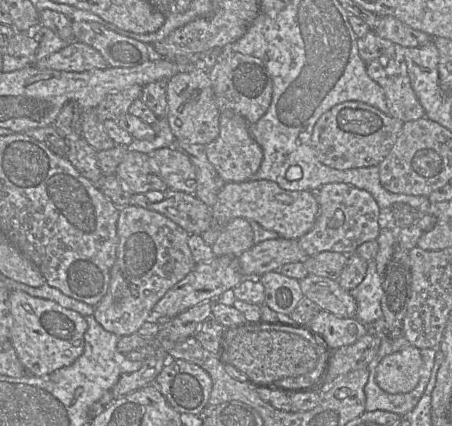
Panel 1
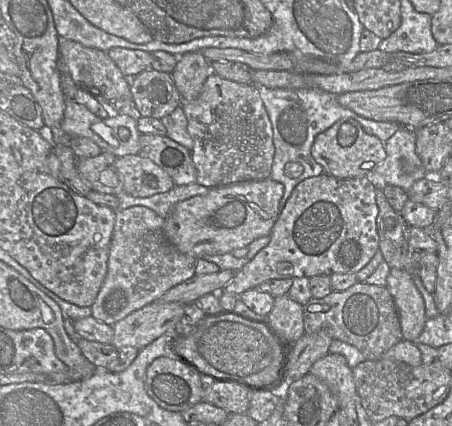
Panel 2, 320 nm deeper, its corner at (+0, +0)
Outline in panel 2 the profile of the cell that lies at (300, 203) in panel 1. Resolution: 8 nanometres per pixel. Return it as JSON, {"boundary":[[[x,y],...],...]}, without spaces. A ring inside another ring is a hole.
{"boundary":[[[271,178],[246,181],[222,187],[210,188],[204,195],[197,195],[175,205],[164,220],[164,235],[179,252],[202,258],[205,255],[220,255],[249,246],[260,237],[270,235],[281,210],[279,203],[284,194],[284,185]]]}

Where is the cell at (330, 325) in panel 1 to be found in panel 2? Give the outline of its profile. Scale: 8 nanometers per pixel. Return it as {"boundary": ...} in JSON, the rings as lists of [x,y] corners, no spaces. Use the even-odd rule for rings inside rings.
{"boundary":[[[328,353],[312,365],[310,373],[328,386],[337,399],[339,408],[344,408],[350,403],[355,403],[356,406],[358,394],[353,379],[353,369],[348,366],[346,359],[342,355]]]}

